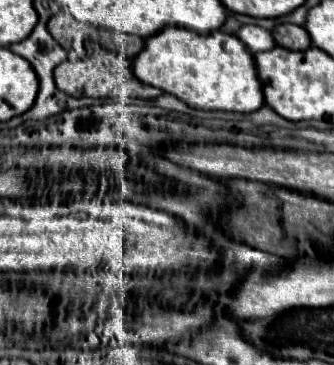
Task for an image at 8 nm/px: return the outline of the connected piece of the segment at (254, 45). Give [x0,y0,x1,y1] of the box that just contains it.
[237,24,275,54]

